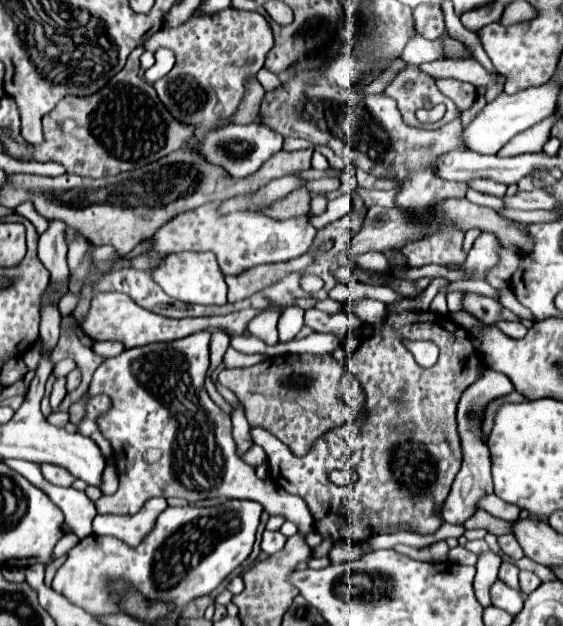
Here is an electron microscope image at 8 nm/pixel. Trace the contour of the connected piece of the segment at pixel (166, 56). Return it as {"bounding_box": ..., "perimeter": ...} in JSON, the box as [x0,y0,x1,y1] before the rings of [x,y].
{"bounding_box":[145,48,175,84],"perimeter":[[[159,48],[155,52],[155,64],[149,70],[145,70],[145,80],[149,84],[153,84],[157,78],[163,78],[173,68],[173,64],[175,64],[173,52],[167,48]]]}

